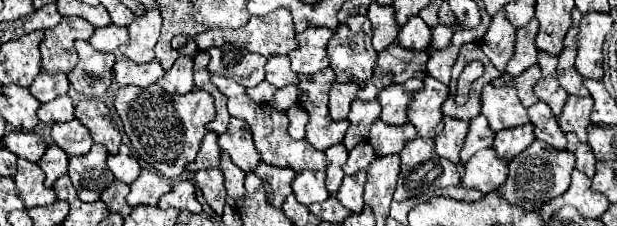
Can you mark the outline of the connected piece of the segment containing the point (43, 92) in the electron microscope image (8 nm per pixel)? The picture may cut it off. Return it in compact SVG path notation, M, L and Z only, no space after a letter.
M41 72L41 74L37 74L37 78L29 86L29 90L41 104L45 104L45 102L49 102L49 100L53 100L61 94L67 94L69 80L67 80L65 74L45 74L45 72Z

